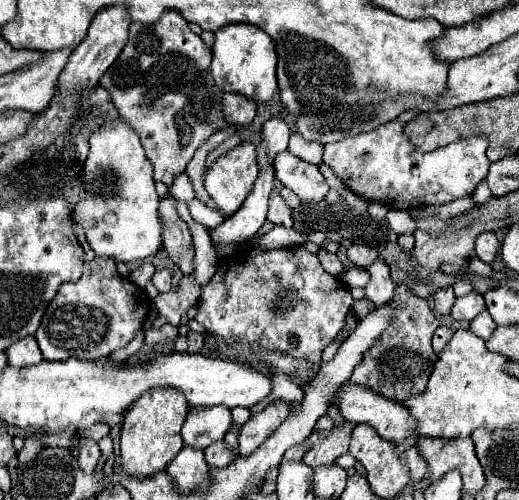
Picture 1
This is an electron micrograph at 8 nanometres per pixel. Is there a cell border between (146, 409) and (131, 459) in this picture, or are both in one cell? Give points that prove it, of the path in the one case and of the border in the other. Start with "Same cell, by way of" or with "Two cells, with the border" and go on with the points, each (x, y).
Same cell, by way of (140, 434)

